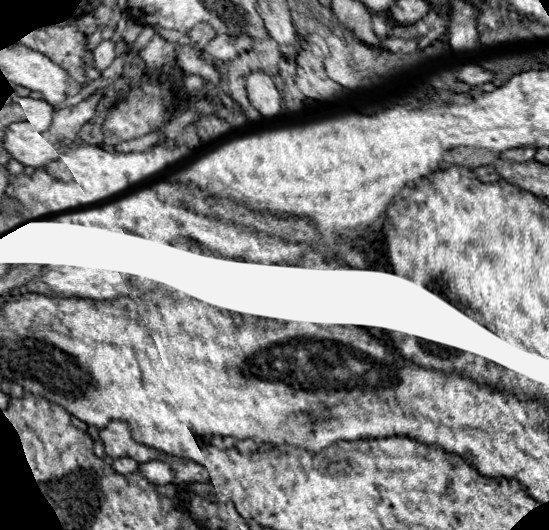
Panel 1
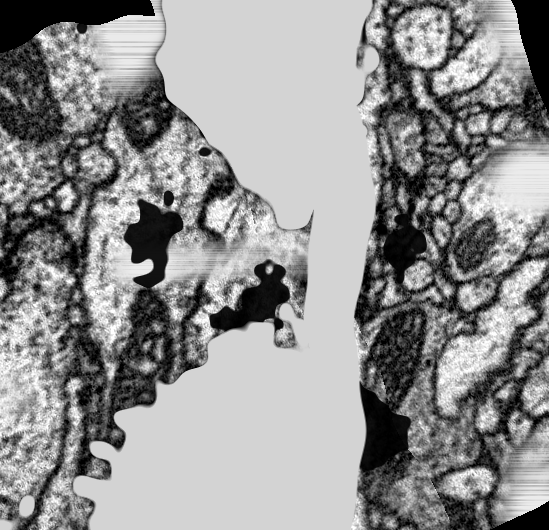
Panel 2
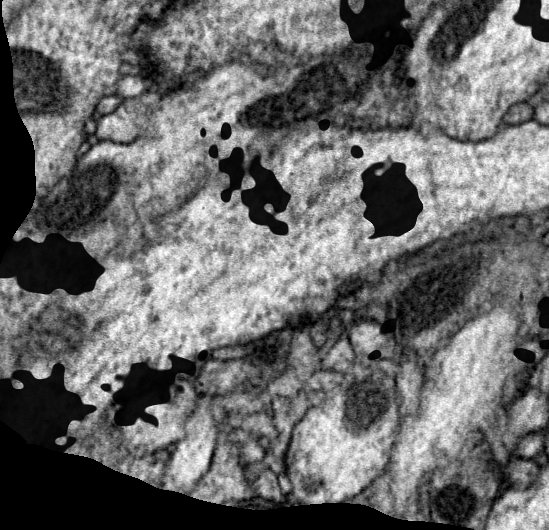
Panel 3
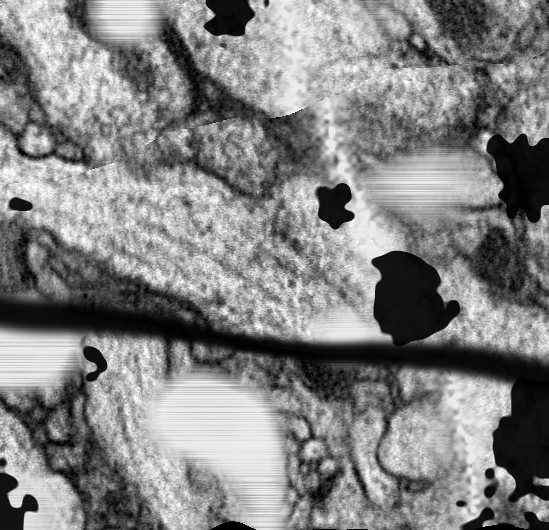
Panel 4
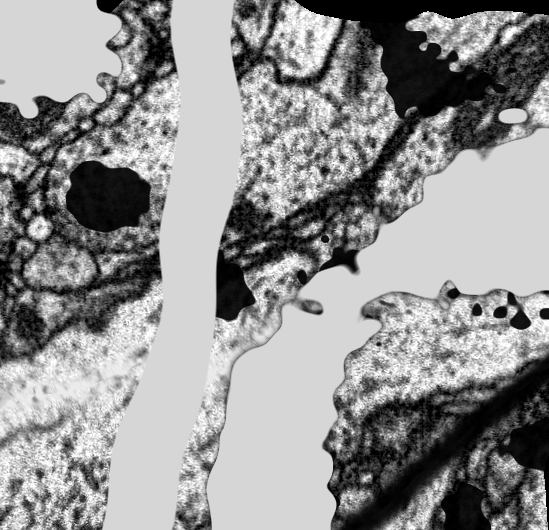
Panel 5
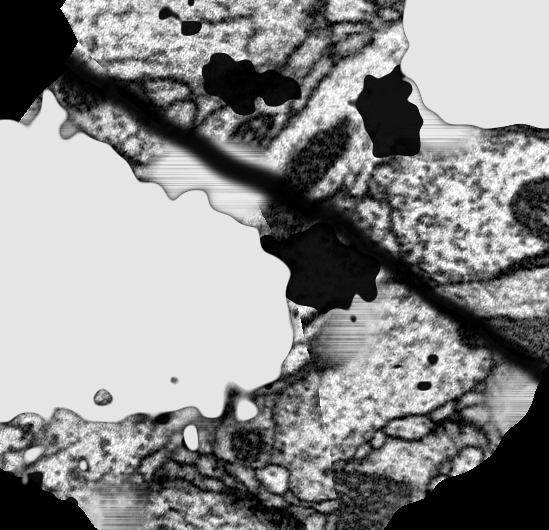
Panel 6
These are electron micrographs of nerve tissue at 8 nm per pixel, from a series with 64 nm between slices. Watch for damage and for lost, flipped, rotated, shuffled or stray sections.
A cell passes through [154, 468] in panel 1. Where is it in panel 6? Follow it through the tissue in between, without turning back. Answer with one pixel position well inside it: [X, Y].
[274, 479]

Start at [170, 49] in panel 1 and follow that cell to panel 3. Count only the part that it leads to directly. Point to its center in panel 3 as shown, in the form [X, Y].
[281, 421]

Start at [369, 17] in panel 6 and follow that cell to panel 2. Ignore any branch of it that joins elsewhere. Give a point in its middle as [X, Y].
[467, 484]

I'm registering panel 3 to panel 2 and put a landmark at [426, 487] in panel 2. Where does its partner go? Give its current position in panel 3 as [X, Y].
[521, 269]

